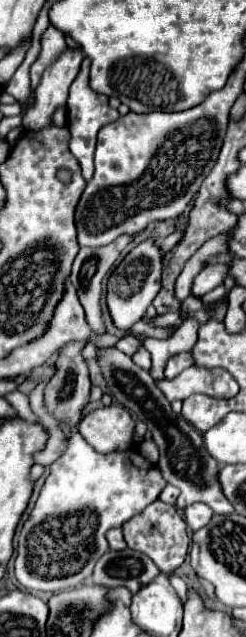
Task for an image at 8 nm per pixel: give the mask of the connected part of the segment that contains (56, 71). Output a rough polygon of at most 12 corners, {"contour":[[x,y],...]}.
{"contour":[[66,47],[46,67],[26,129],[42,129],[80,71],[80,47]]}

